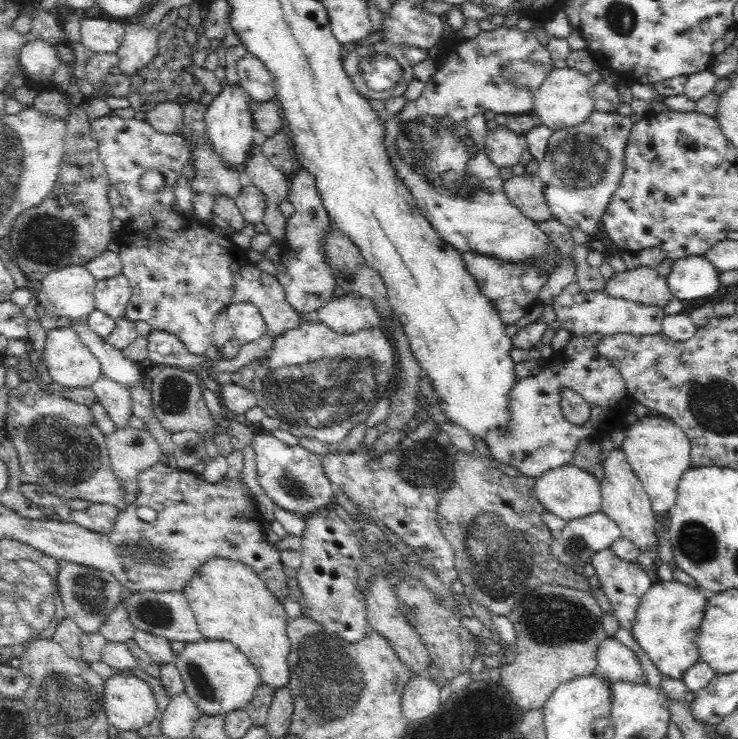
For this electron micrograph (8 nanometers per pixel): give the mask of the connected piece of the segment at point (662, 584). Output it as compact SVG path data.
M673 579L669 581L661 580L653 584L641 598L638 612L636 612L633 620L631 634L662 675L674 678L674 680L681 680L684 672L699 660L697 634L708 601L709 599L698 590L698 586L686 586L686 584L676 582Z

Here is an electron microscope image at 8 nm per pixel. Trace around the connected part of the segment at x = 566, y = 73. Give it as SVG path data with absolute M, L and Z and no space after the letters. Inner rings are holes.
M554 68L540 82L534 91L531 111L540 117L542 125L554 130L576 126L584 122L589 114L595 110L593 90L595 87L590 83L586 75L573 68Z

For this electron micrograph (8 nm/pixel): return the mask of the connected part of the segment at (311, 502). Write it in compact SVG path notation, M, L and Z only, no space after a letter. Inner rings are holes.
M266 434L254 435L250 445L256 453L258 482L277 506L303 518L312 512L330 509L334 502L334 486L322 471L319 452L308 452L302 445L290 447Z

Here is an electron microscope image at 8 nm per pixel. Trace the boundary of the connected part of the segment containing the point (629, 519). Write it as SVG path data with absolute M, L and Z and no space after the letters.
M615 446L604 462L604 478L601 483L601 511L620 528L621 537L628 540L640 553L653 551L657 546L657 518L653 513L650 499L644 492L640 479L628 465L621 447Z

